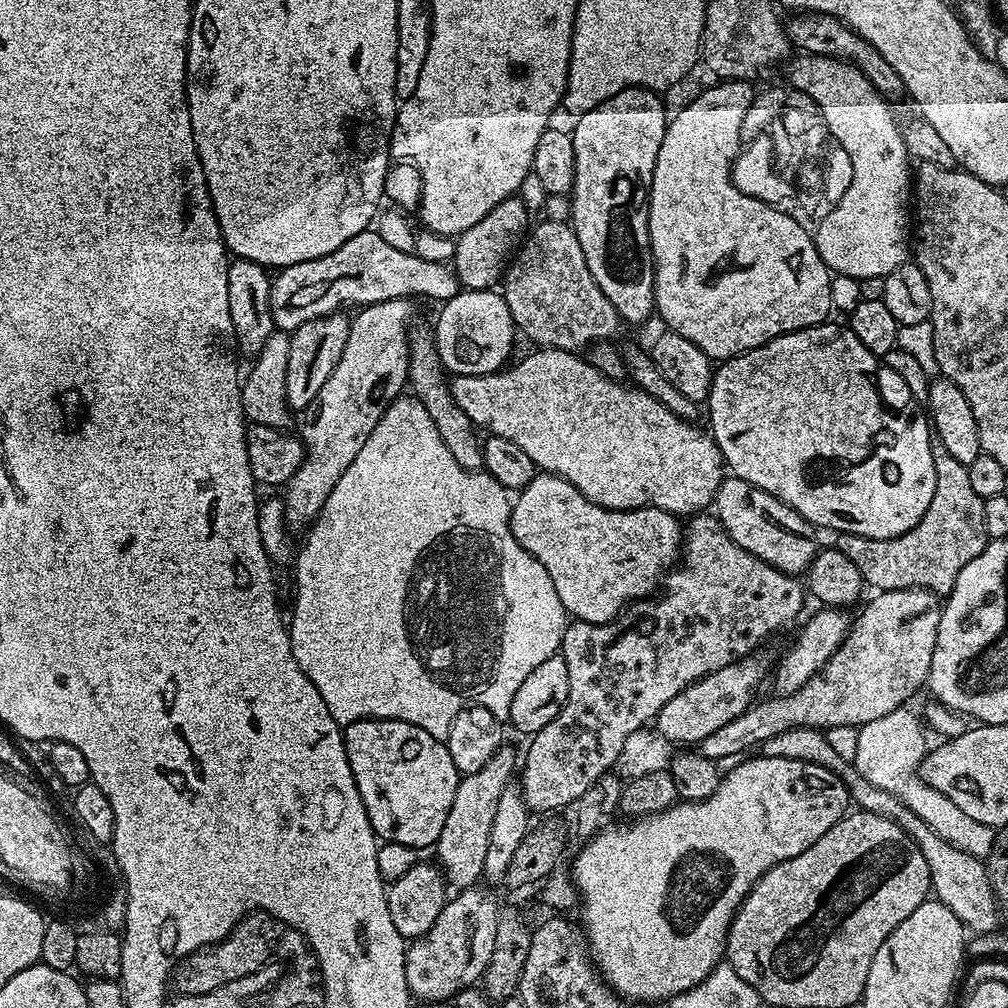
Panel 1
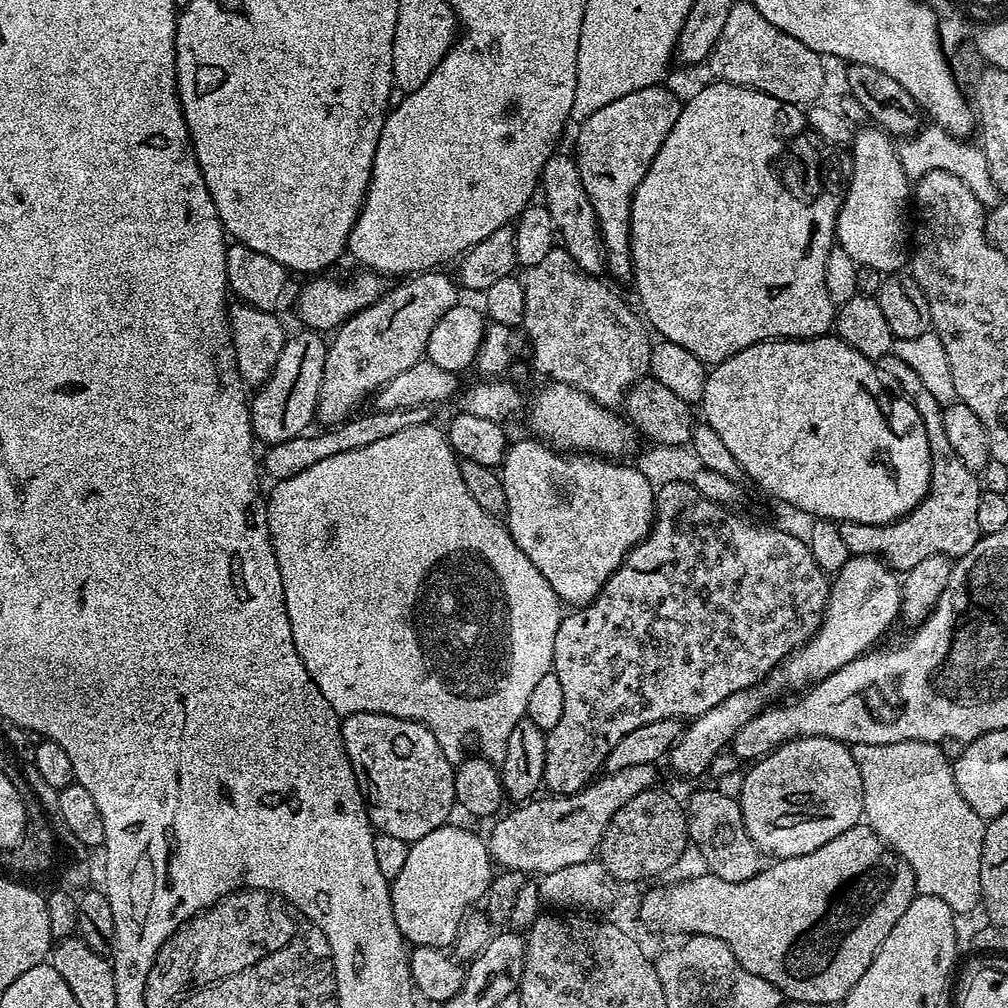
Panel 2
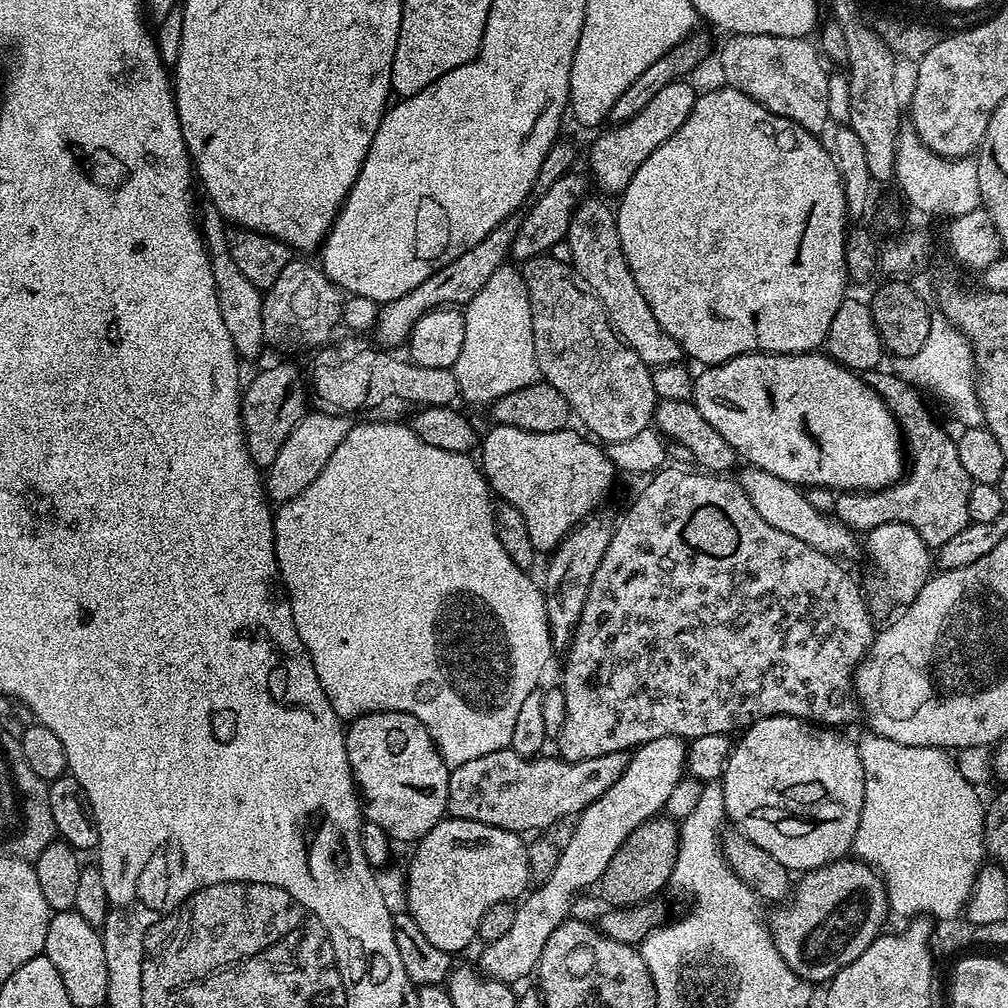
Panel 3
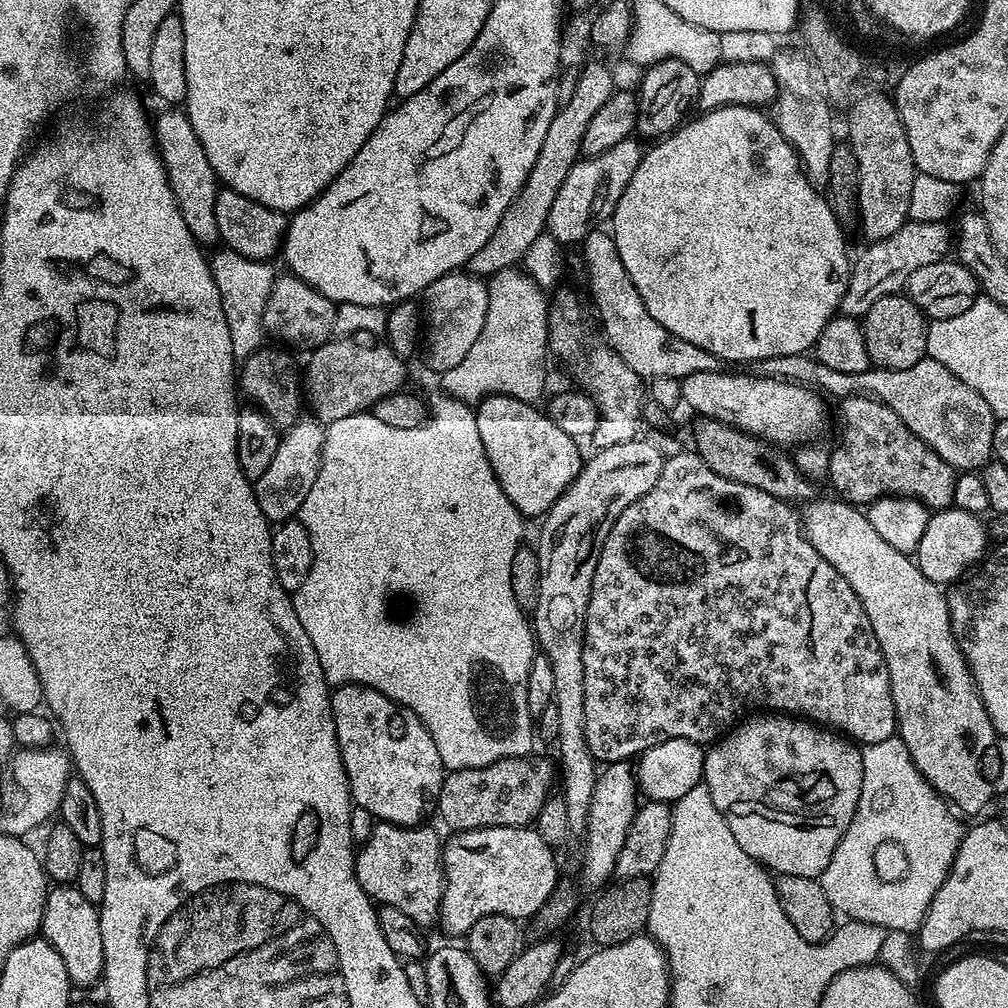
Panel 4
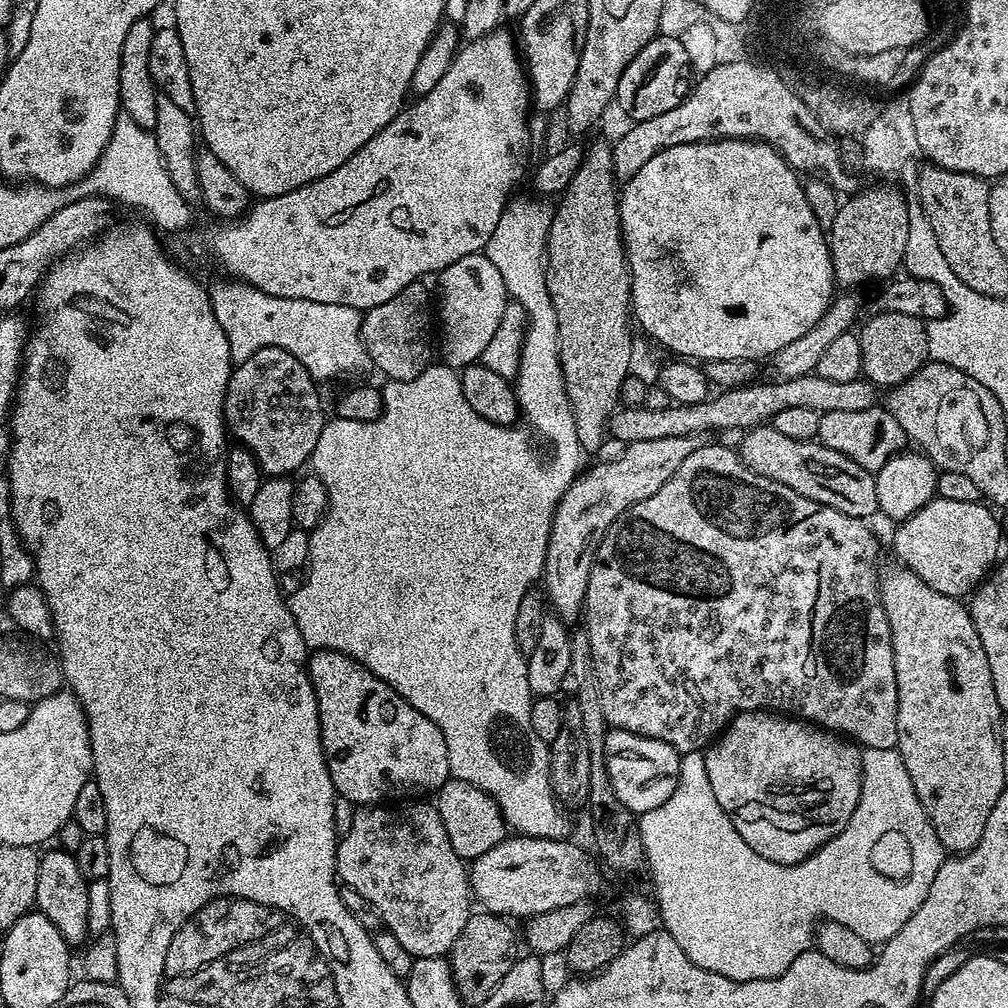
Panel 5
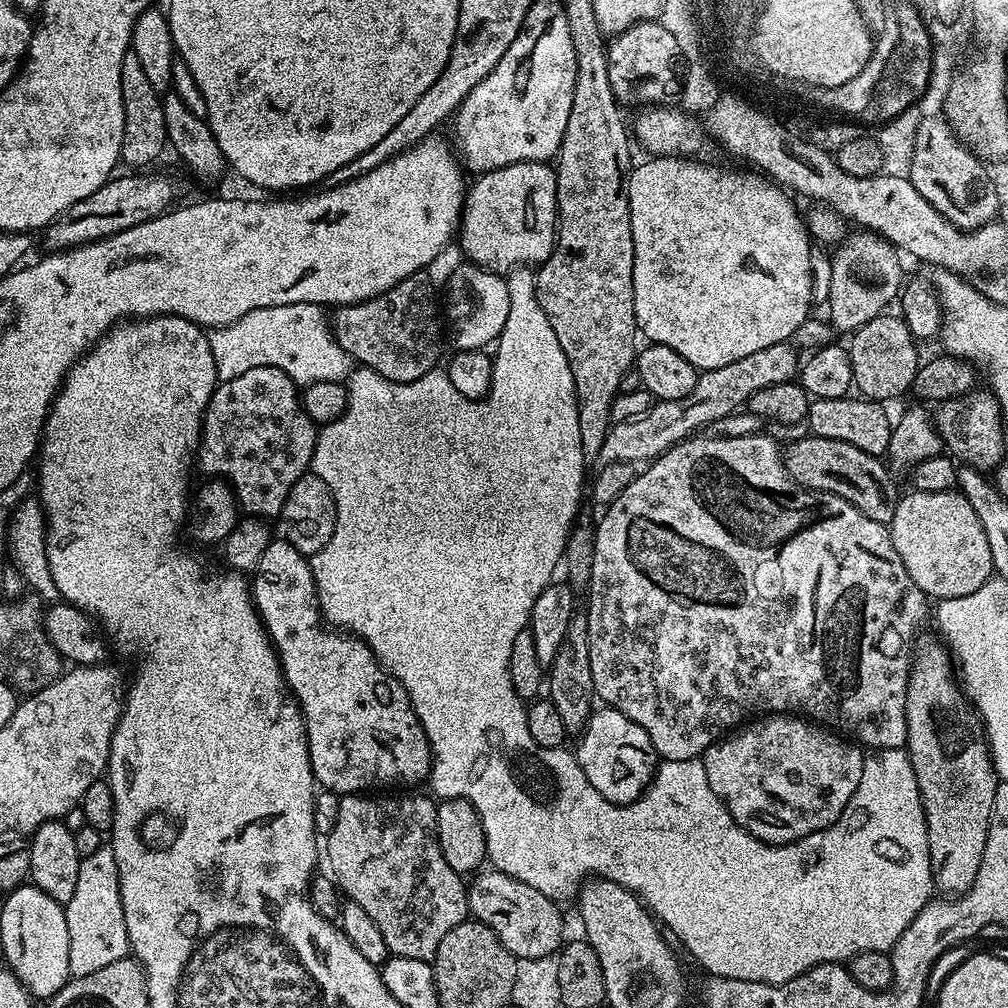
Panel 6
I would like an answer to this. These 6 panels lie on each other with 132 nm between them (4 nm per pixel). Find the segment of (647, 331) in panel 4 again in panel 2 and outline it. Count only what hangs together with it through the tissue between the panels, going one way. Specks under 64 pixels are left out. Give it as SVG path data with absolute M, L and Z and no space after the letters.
M552 155L540 175L542 203L548 208L555 235L565 252L574 258L576 265L590 276L599 277L605 271L604 243L600 237L600 220L590 206L590 194L582 186L582 174L571 155Z

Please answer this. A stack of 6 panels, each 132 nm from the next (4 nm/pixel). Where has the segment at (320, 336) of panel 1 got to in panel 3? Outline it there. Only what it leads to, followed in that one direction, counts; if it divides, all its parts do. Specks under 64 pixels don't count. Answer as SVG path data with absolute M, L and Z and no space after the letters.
M276 364L273 368L258 373L249 384L247 381L240 402L240 417L244 423L244 440L248 444L248 453L257 468L266 470L274 458L278 458L282 442L306 415L308 402L310 404L305 373L303 376L292 364Z

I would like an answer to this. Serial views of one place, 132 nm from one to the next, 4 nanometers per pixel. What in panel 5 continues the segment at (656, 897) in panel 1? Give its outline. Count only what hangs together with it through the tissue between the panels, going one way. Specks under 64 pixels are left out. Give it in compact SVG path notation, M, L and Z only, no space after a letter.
M768 710L741 712L728 723L726 731L717 736L704 752L706 758L706 775L710 778L710 787L714 789L714 798L718 798L718 806L726 810L730 822L734 822L734 830L746 838L746 846L754 850L754 854L762 854L762 858L770 858L770 862L779 864L801 864L808 856L812 856L826 842L830 842L845 828L858 806L858 798L864 781L864 767L860 761L861 749L845 737L820 727L819 724L805 722L787 714L773 714Z

